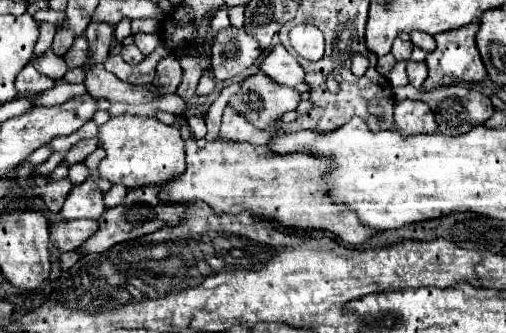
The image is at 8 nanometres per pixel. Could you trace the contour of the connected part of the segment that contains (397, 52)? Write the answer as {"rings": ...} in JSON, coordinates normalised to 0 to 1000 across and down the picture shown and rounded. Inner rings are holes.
{"rings":[[[783,117],[779,123],[779,141],[775,141],[775,165],[783,171],[783,183],[810,183],[810,165],[814,165],[814,123],[794,123],[794,117]]]}

